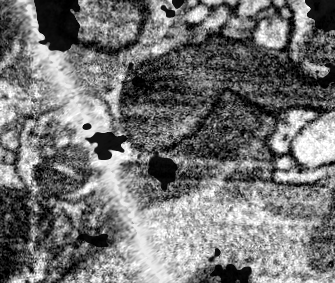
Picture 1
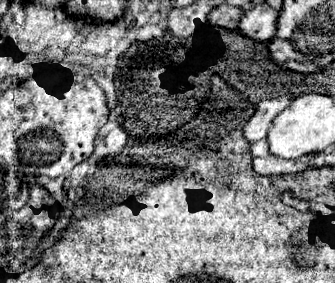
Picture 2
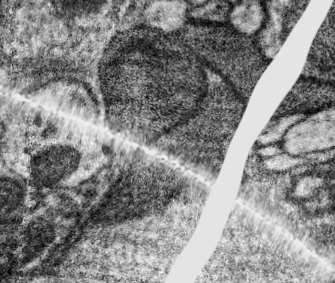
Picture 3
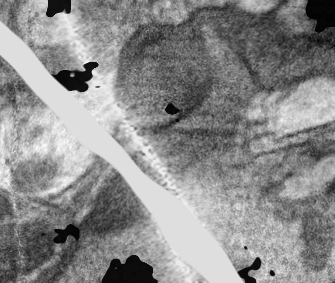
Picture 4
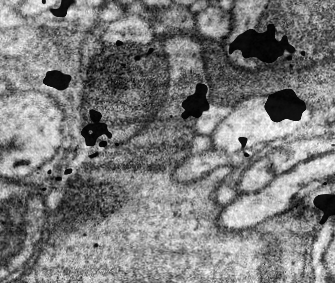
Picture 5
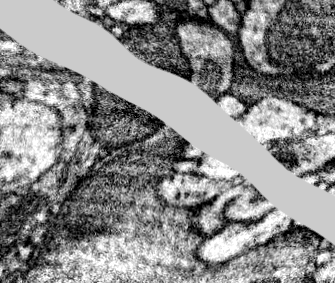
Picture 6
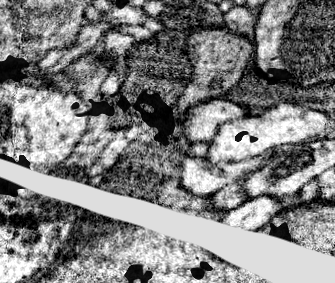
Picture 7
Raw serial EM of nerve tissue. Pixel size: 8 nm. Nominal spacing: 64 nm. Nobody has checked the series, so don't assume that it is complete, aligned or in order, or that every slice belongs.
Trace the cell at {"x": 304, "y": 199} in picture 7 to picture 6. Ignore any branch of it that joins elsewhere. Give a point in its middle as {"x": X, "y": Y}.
{"x": 231, "y": 242}

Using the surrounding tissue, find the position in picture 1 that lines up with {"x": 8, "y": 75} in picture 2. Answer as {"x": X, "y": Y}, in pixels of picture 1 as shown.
{"x": 27, "y": 112}

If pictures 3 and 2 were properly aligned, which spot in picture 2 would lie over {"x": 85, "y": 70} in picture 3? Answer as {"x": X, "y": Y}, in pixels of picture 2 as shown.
{"x": 96, "y": 73}

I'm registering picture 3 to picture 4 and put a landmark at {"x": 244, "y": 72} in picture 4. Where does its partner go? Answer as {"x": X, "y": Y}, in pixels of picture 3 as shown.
{"x": 231, "y": 96}

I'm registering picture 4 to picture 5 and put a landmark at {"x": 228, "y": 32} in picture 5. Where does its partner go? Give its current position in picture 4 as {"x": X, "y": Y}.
{"x": 272, "y": 6}

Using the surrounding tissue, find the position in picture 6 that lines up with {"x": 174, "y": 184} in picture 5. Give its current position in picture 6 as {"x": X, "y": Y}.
{"x": 171, "y": 198}

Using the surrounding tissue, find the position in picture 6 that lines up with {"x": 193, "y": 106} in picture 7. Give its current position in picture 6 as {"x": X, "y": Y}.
{"x": 166, "y": 136}

